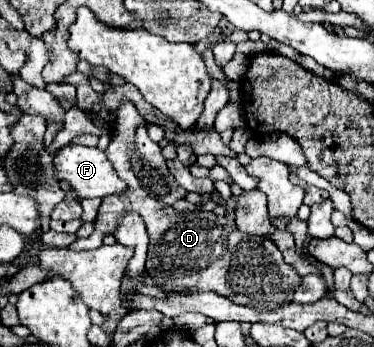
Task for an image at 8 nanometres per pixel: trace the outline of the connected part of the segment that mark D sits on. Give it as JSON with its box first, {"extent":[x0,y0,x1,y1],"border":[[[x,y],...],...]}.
{"extent":[71,101,299,311],"border":[[[125,101],[119,105],[115,129],[113,129],[111,143],[105,155],[111,161],[117,175],[127,183],[127,191],[123,191],[121,195],[109,195],[103,199],[97,213],[93,235],[87,239],[77,239],[71,245],[71,249],[83,251],[83,249],[101,247],[103,237],[115,231],[117,215],[123,215],[125,211],[135,211],[143,217],[147,225],[147,233],[151,237],[147,273],[167,291],[215,291],[219,295],[225,295],[237,305],[257,307],[265,311],[291,303],[293,291],[299,285],[299,275],[291,265],[283,261],[281,251],[271,239],[239,231],[231,215],[217,217],[205,211],[179,213],[173,207],[145,195],[141,183],[137,181],[137,177],[133,175],[129,167],[133,135],[135,135],[137,125],[141,123],[143,123],[143,117],[137,113],[133,103]]]}

